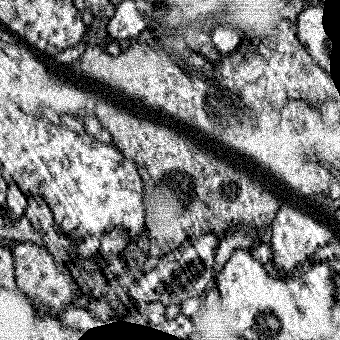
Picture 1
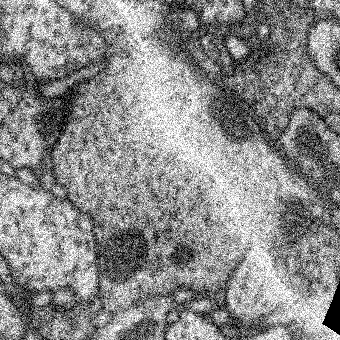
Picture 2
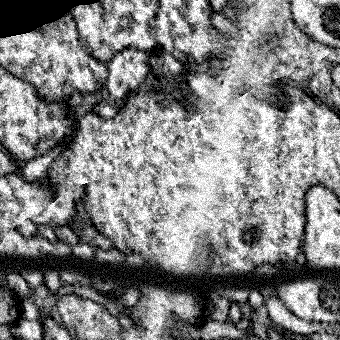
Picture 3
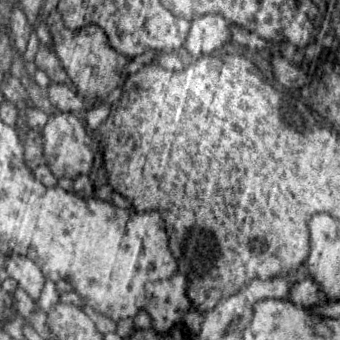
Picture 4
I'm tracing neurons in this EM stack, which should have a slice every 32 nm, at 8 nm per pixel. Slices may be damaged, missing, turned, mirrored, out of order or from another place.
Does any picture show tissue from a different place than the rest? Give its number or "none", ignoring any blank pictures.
none

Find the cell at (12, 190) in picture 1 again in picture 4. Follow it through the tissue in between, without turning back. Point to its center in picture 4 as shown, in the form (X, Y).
(49, 297)

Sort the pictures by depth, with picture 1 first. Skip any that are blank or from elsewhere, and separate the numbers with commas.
1, 2, 3, 4

